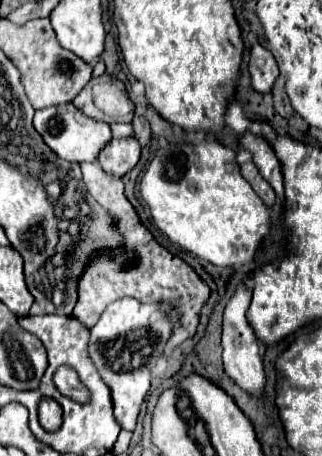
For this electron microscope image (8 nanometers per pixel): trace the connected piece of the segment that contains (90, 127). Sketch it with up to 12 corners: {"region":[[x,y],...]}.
{"region":[[72,103],[36,111],[34,127],[66,161],[96,161],[110,125]]}

